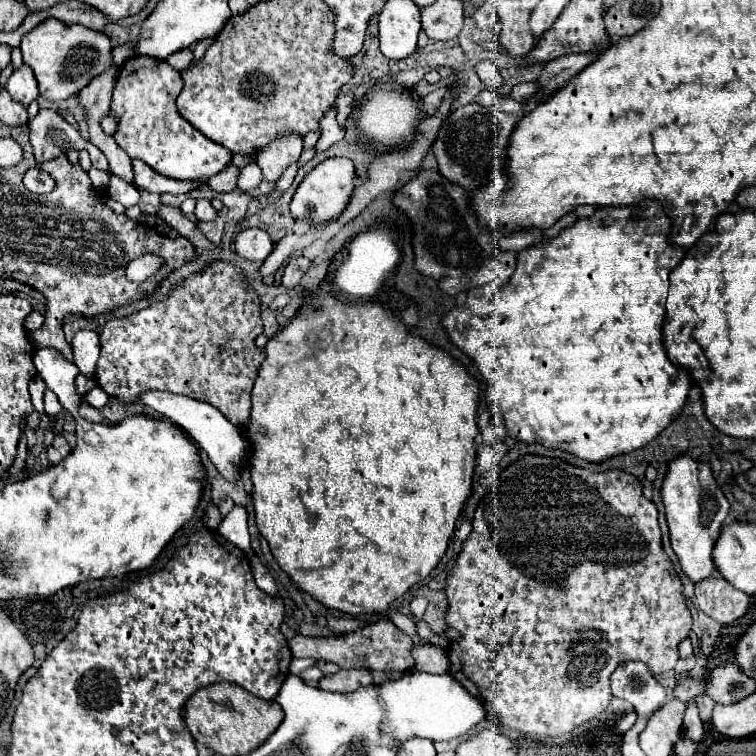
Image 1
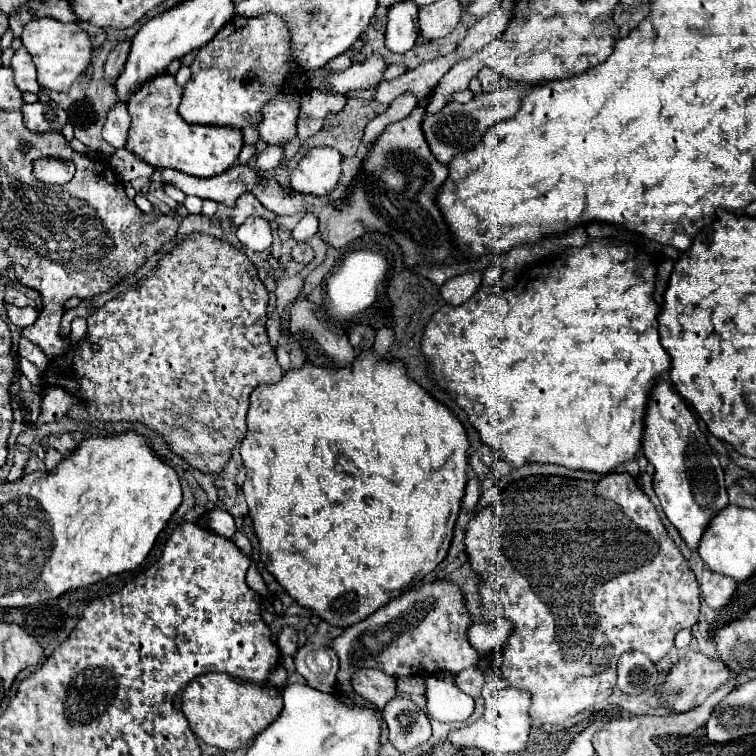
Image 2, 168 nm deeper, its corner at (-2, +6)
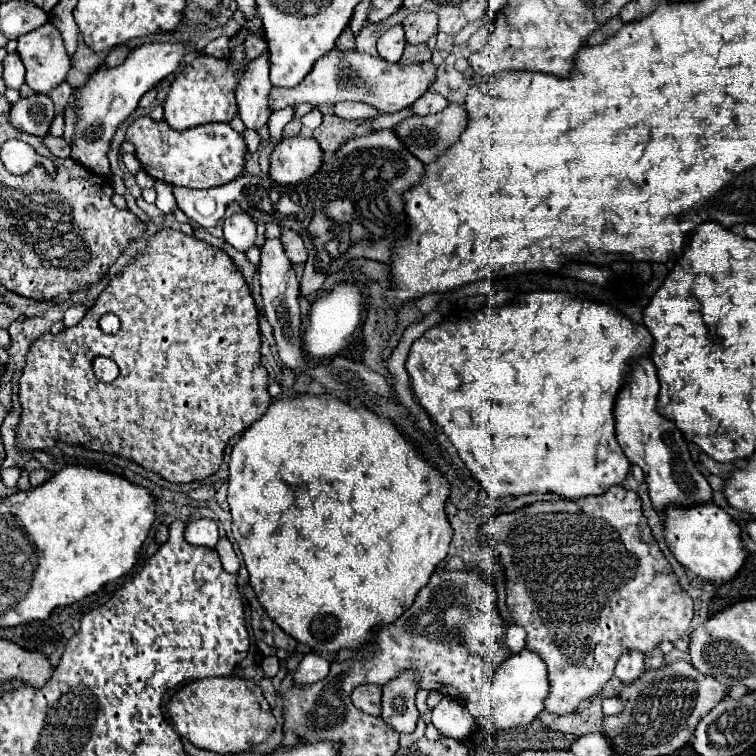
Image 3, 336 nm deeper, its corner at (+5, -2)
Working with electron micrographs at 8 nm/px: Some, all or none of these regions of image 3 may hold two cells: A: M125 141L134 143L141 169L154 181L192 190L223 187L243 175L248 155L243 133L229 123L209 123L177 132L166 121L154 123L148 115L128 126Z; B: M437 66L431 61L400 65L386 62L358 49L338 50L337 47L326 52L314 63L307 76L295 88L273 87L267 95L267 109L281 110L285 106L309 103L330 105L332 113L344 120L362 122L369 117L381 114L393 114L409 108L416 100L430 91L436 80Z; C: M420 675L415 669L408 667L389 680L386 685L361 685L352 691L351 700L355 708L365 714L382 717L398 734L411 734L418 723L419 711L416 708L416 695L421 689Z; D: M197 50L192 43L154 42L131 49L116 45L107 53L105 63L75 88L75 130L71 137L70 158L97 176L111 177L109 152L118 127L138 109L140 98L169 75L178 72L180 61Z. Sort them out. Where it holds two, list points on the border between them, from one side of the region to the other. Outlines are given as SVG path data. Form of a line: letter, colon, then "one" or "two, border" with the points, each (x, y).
A: one
B: two, border (330, 105), (344, 100), (357, 101), (368, 104), (377, 112)
C: two, border (383, 685), (381, 701), (381, 716)
D: two, border (131, 49), (119, 64), (108, 66), (105, 62)

